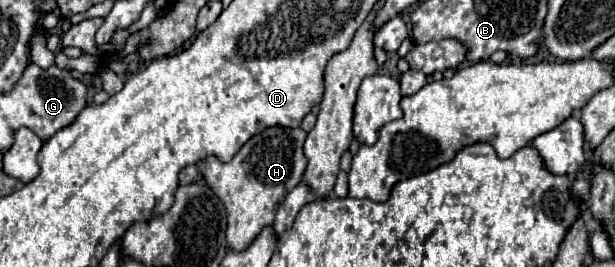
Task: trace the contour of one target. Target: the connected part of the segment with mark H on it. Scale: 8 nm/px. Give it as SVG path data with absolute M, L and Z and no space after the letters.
M267 127L253 135L229 163L221 163L215 155L201 161L199 169L205 183L215 191L227 211L229 249L243 251L265 225L273 223L277 207L303 181L307 169L307 157L303 153L305 137L307 133L301 127Z

